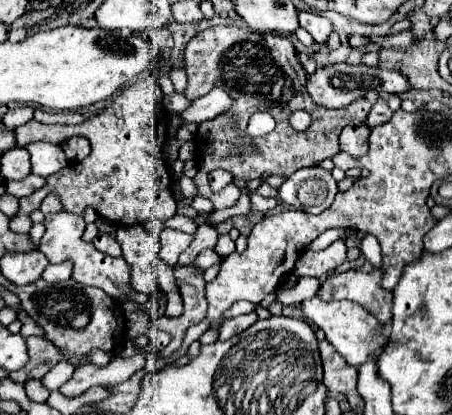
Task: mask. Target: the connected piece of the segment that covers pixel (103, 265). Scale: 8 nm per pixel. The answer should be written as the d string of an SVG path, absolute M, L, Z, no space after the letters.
M57 212L57 214L47 214L43 224L47 228L47 232L43 236L43 254L53 264L71 260L75 264L75 282L101 288L107 294L111 294L111 298L115 298L115 300L123 300L133 290L129 286L129 266L123 258L111 258L111 256L99 252L93 244L87 244L81 240L81 234L85 230L83 218L79 218L75 214L67 214L67 212Z

